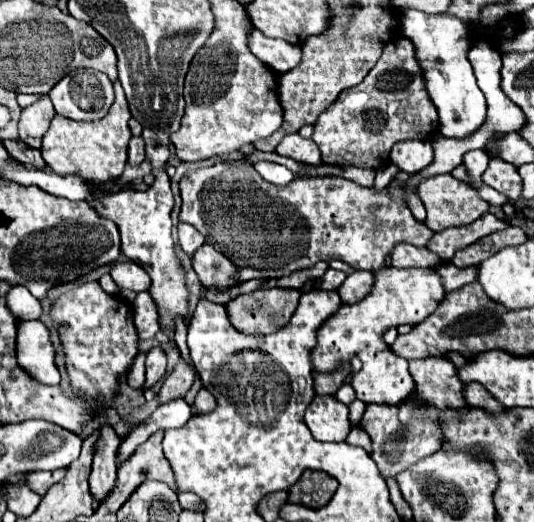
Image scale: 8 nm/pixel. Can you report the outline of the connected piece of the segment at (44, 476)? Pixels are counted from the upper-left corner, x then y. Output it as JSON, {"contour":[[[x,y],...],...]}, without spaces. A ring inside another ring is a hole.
{"contour":[[[58,469],[58,471],[36,471],[36,473],[28,475],[26,485],[34,493],[38,493],[40,497],[44,497],[46,491],[48,491],[48,487],[54,485],[54,483],[58,483],[62,477],[64,477],[64,469]]]}

